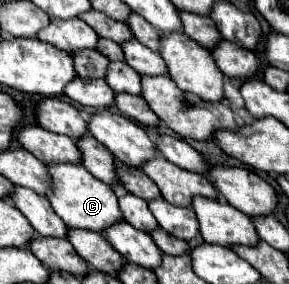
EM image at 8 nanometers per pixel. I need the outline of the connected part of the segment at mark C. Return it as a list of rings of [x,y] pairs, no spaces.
[[[58,164],[58,166],[48,166],[48,172],[52,176],[52,188],[46,198],[50,200],[54,212],[66,222],[68,228],[104,232],[110,226],[120,224],[124,220],[112,186],[102,184],[98,178],[94,178],[90,172],[86,172],[86,168],[74,166],[74,164],[70,164],[70,166]]]

